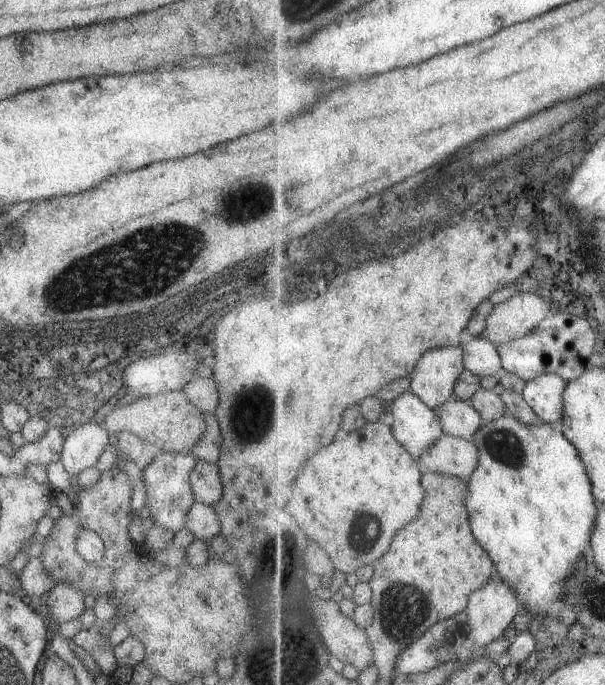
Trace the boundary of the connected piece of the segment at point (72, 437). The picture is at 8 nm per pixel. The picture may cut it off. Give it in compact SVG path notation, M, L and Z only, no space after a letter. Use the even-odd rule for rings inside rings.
M91 421L65 432L59 461L70 476L95 466L109 442L107 435L108 432L101 425Z

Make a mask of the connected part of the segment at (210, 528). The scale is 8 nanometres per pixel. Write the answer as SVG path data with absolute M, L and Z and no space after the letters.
M191 503L185 515L184 527L195 539L209 541L220 534L220 520L213 507L203 503Z

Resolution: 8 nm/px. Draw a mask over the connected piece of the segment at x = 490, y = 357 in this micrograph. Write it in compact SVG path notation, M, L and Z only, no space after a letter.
M479 336L468 342L464 348L466 368L482 376L502 375L503 363L498 346Z

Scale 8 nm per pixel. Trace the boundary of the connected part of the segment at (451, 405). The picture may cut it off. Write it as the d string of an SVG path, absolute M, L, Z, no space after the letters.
M459 398L449 399L434 411L447 435L469 440L473 440L480 427L487 422L470 402Z

